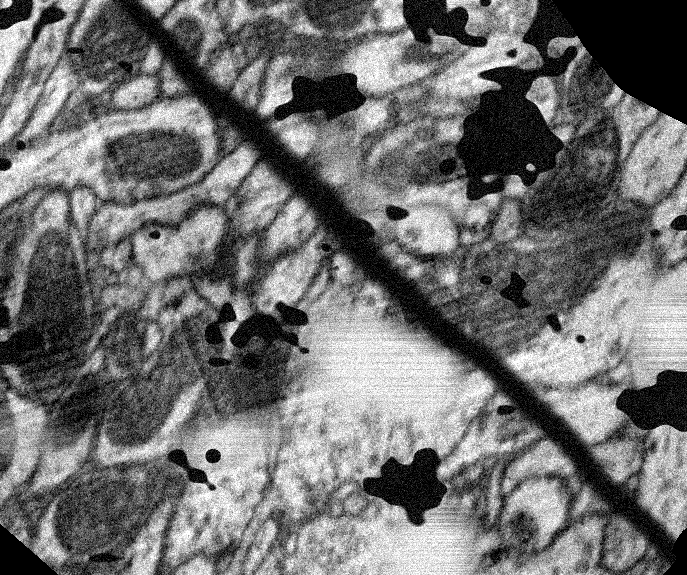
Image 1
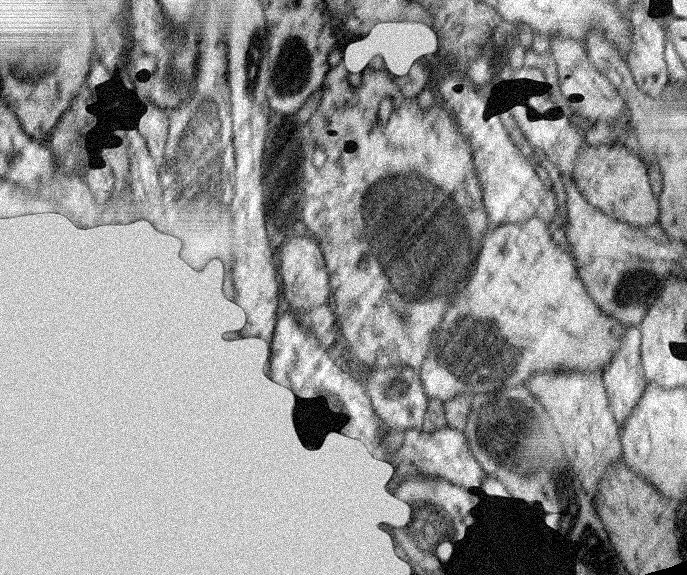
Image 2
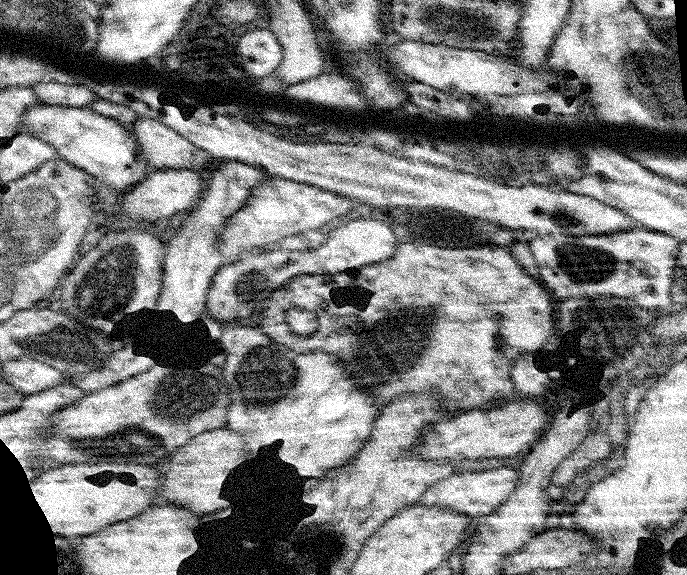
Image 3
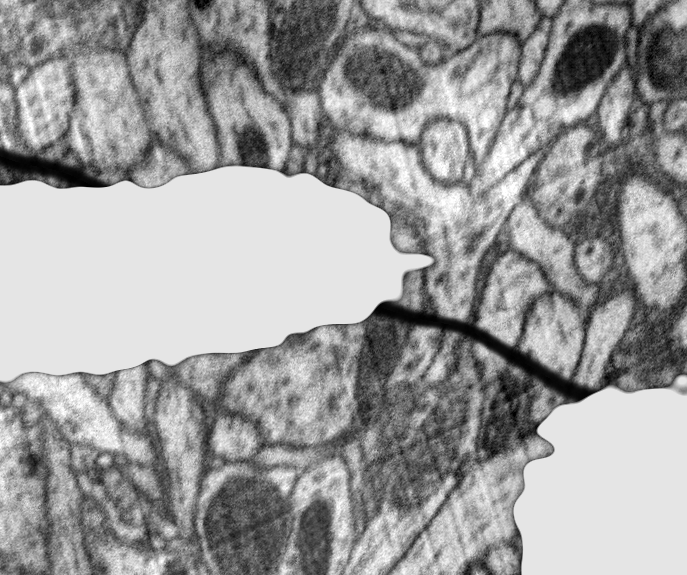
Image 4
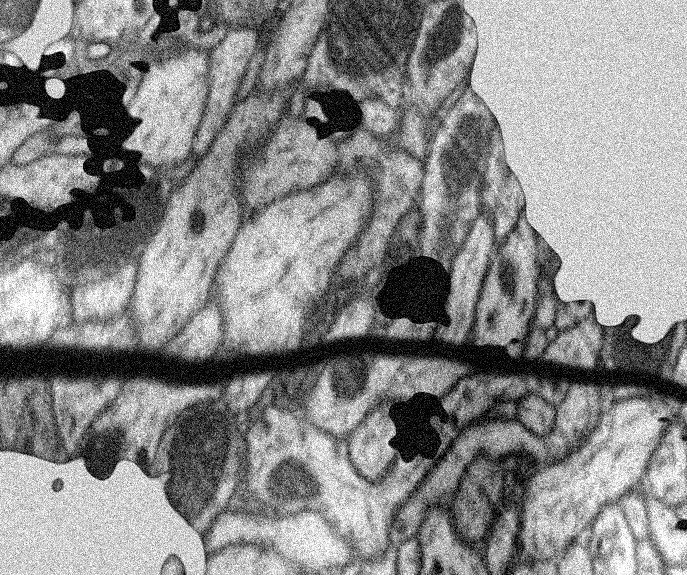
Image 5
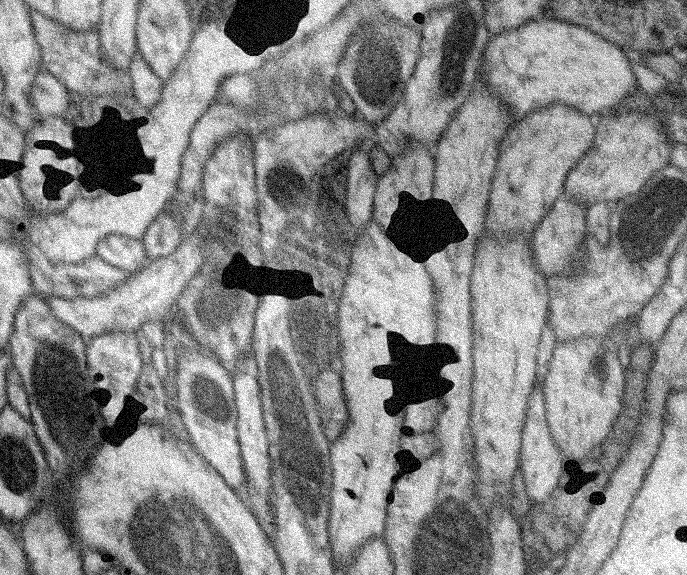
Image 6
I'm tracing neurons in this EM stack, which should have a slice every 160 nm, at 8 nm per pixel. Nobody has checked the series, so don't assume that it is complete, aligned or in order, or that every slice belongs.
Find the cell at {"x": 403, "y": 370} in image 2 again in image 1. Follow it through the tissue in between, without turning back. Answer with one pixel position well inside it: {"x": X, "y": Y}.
{"x": 427, "y": 231}

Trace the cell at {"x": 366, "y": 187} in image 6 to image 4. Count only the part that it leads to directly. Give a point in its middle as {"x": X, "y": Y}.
{"x": 304, "y": 106}

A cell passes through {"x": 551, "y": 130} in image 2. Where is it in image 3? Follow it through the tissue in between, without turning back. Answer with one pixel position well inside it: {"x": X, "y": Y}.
{"x": 476, "y": 494}

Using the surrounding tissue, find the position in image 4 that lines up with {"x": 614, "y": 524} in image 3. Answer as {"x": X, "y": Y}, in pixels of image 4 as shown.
{"x": 71, "y": 512}

